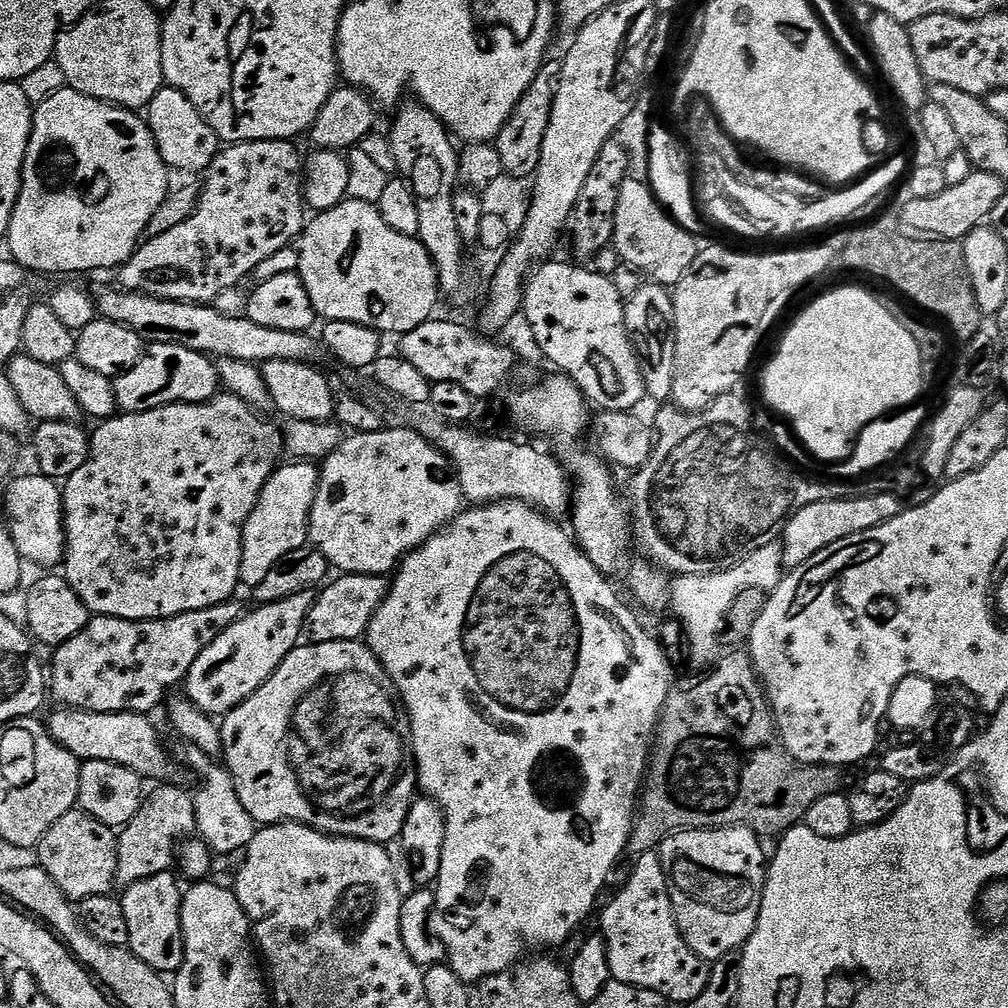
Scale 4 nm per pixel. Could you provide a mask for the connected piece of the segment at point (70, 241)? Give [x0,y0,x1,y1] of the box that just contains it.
[6,86,170,273]

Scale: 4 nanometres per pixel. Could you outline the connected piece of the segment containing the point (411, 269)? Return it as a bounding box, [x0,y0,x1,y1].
[298,198,442,334]

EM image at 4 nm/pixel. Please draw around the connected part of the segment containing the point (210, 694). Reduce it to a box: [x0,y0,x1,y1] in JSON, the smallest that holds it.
[186,599,306,718]

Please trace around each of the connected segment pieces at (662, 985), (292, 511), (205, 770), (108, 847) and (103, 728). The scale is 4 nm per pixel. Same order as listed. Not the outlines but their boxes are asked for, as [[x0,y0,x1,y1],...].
[[600,851,709,1006],[241,462,320,586],[184,745,258,856],[34,810,117,902],[46,706,173,782]]

